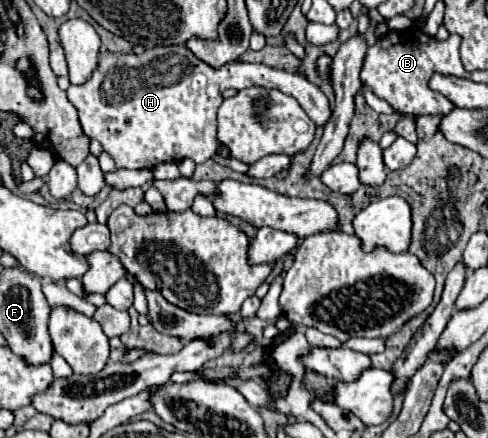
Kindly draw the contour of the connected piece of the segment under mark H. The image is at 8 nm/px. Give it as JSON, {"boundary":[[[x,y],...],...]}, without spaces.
{"boundary":[[[185,45],[153,47],[153,49],[147,49],[143,55],[105,53],[99,57],[99,65],[93,71],[91,79],[85,81],[83,85],[69,85],[67,97],[79,113],[79,123],[83,127],[83,133],[89,137],[95,137],[103,145],[103,151],[107,151],[115,159],[117,167],[121,167],[121,169],[153,169],[159,163],[179,161],[183,157],[189,157],[195,163],[205,163],[209,157],[213,157],[217,151],[215,115],[217,115],[219,105],[223,103],[221,93],[229,87],[245,89],[245,87],[253,87],[253,85],[273,87],[273,89],[279,89],[287,95],[293,95],[299,101],[299,105],[305,109],[305,113],[317,125],[325,125],[331,115],[327,97],[321,93],[321,89],[317,85],[309,83],[305,77],[299,77],[289,71],[273,69],[267,65],[241,63],[241,61],[235,61],[235,63],[215,69],[215,67],[203,63],[201,59],[195,59],[195,55],[191,55],[191,51],[187,51]]]}

